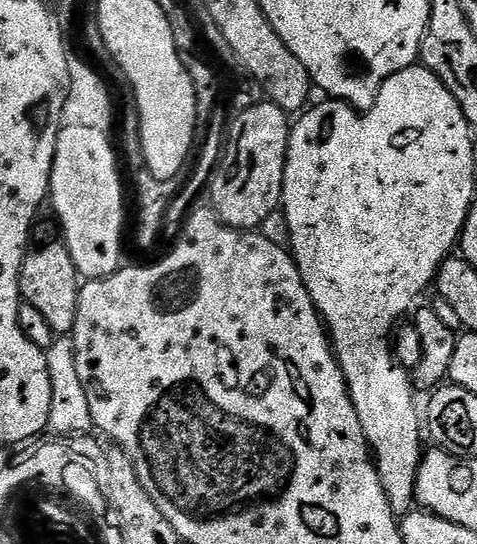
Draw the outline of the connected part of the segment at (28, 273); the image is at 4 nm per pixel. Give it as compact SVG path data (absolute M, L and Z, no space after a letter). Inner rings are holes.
M51 225L35 227L34 238L40 243L37 246L35 243L24 255L24 263L20 269L20 296L27 305L42 312L53 335L68 336L71 335L78 316L78 296L82 279L70 256L68 245L61 240L62 231L59 225Z

